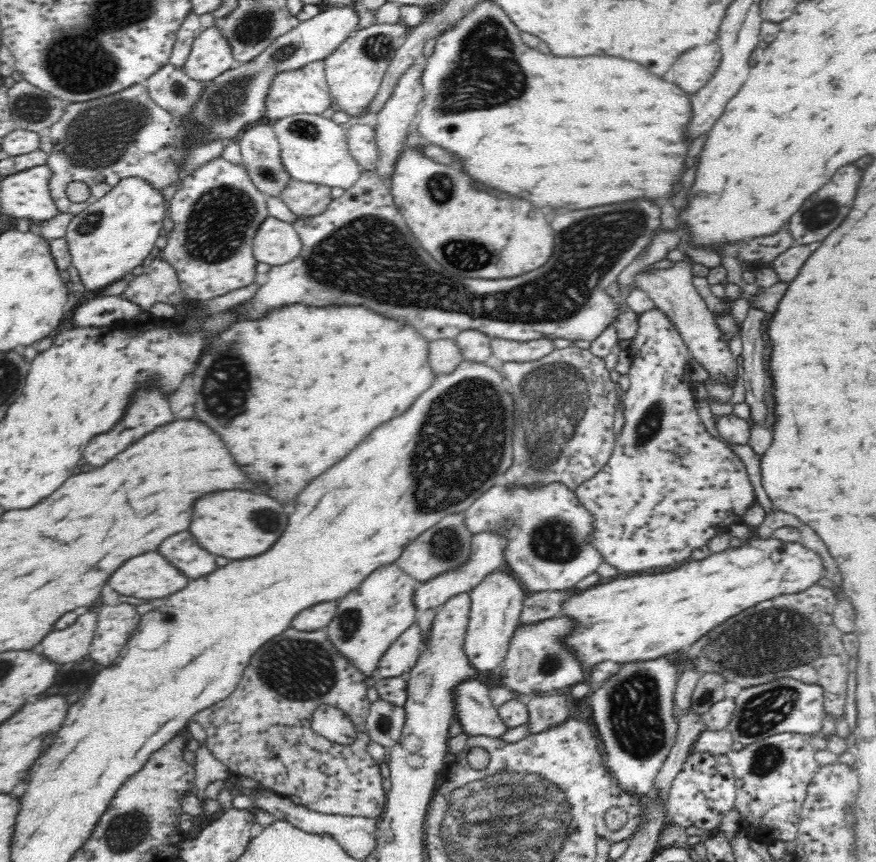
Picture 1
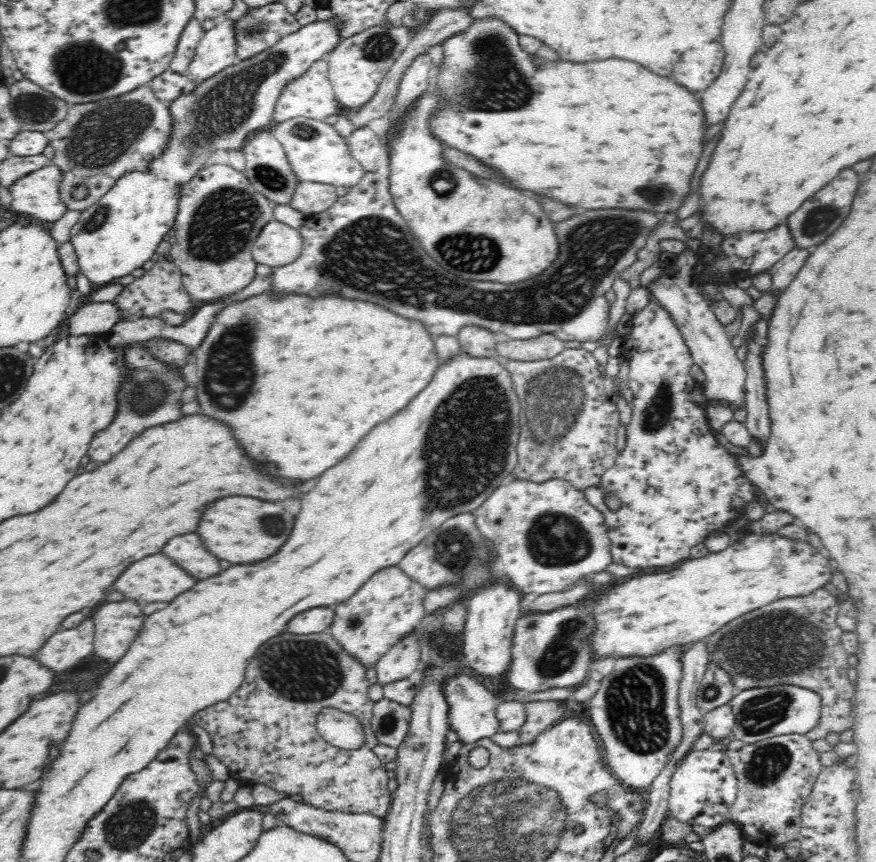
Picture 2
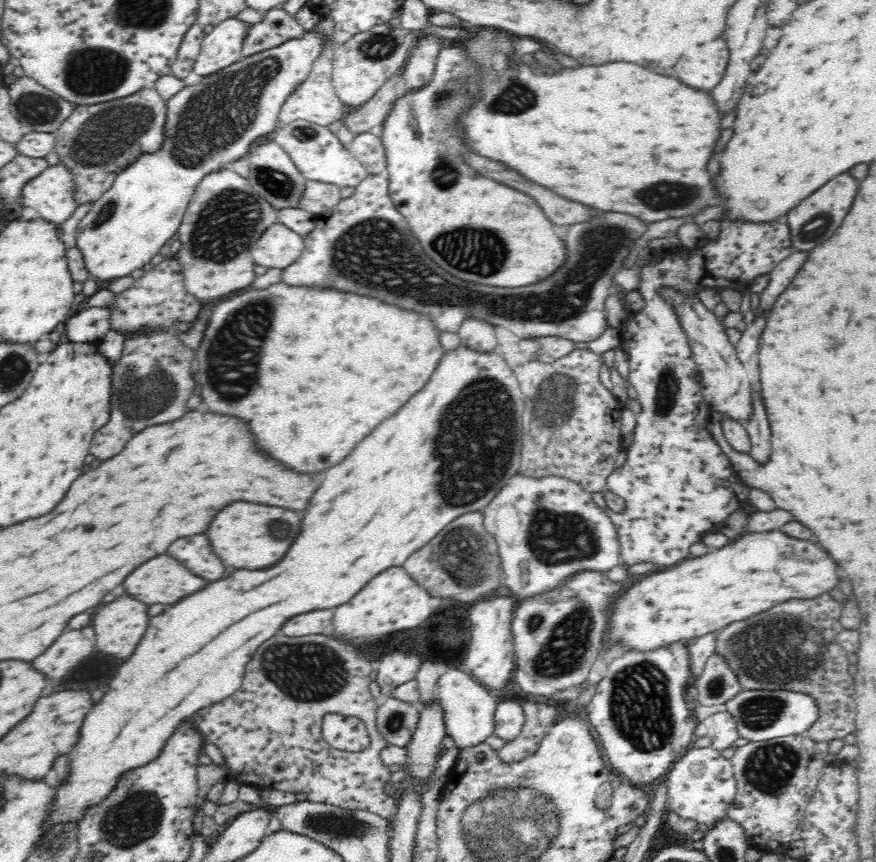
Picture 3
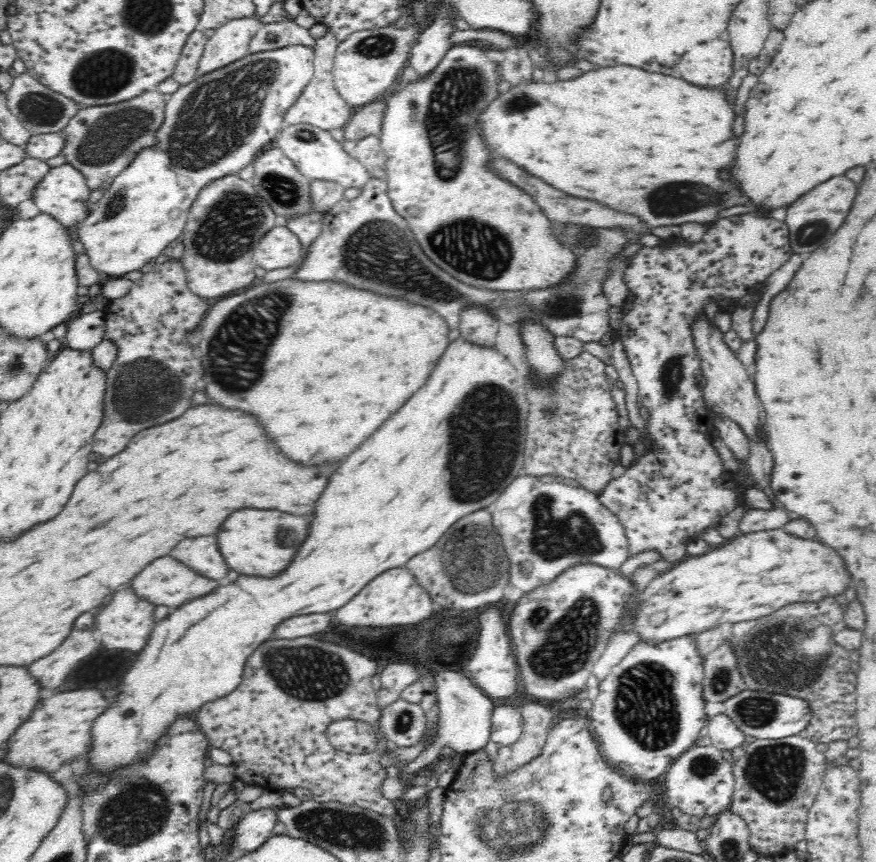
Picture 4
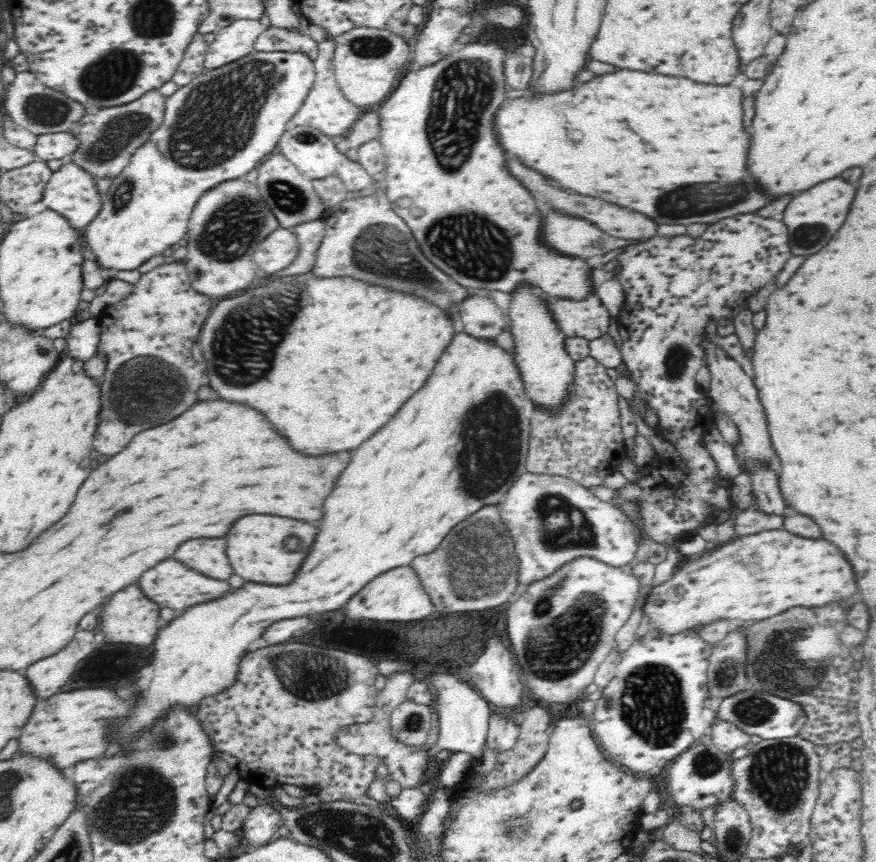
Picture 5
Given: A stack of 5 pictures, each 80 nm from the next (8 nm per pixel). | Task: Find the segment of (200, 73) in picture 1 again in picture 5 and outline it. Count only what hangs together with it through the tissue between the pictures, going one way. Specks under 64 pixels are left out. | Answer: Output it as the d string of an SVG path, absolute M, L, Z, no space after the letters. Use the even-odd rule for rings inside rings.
M240 19L219 30L215 34L214 41L208 45L205 54L204 66L207 70L223 67L225 64L234 62L243 56L254 52L256 39L265 31L264 25L259 20Z

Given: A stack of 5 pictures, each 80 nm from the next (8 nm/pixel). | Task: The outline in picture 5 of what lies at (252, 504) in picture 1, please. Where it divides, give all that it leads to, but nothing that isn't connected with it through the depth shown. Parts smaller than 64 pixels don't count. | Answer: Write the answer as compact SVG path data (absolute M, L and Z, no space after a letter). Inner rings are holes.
M244 516L240 518L230 534L228 540L228 558L238 576L258 584L272 584L272 586L286 586L294 580L306 552L310 550L314 538L318 534L316 524L298 522L280 516ZM294 542L294 550L290 548Z

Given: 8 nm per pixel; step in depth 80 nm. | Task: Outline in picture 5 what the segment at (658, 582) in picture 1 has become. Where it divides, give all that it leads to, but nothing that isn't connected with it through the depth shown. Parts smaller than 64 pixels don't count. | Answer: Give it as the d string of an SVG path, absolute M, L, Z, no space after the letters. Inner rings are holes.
M782 528L764 530L752 536L737 536L724 544L716 552L696 562L688 562L682 566L672 579L662 582L649 592L648 602L643 608L650 616L651 627L669 635L680 634L688 628L699 628L714 620L764 620L776 616L794 606L820 608L828 602L840 602L858 592L858 584L846 556L828 540L812 540L790 534Z

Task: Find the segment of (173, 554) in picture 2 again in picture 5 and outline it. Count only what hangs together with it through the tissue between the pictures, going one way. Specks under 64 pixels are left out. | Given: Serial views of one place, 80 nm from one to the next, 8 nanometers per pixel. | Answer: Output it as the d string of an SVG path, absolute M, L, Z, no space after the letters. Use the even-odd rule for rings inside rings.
M224 538L188 540L176 550L174 558L206 576L216 576L218 580L228 580L234 574L226 556Z

